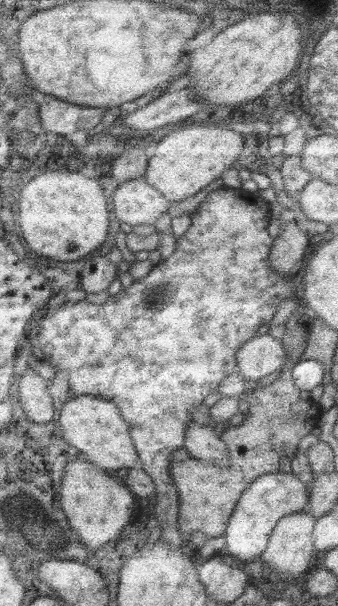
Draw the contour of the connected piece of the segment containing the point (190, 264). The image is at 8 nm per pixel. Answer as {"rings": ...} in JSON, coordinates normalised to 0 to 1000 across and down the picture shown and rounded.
{"rings":[[[657,305],[624,315],[624,318],[615,318],[604,332],[589,335],[583,343],[568,348],[562,375],[556,375],[556,381],[538,391],[521,394],[515,417],[497,427],[473,431],[473,437],[453,437],[456,444],[447,444],[432,455],[396,462],[379,475],[361,475],[346,485],[334,488],[322,487],[320,493],[308,500],[299,500],[296,505],[284,505],[278,500],[260,500],[251,493],[207,503],[189,500],[160,513],[151,513],[148,517],[154,520],[130,520],[112,530],[112,540],[118,540],[112,569],[118,569],[118,576],[124,576],[124,583],[133,586],[142,599],[160,604],[172,616],[186,619],[216,652],[278,652],[278,655],[328,662],[349,673],[358,690],[379,703],[391,734],[405,748],[408,761],[414,761],[414,774],[453,794],[462,827],[456,830],[456,856],[464,860],[467,873],[473,873],[476,891],[488,893],[506,906],[524,906],[524,903],[547,899],[550,891],[538,883],[527,881],[530,876],[524,875],[524,833],[530,830],[521,809],[500,785],[500,771],[506,767],[500,748],[538,734],[541,721],[547,719],[547,705],[565,695],[565,675],[577,668],[598,665],[615,649],[639,647],[651,629],[695,611],[695,583],[704,579],[704,574],[751,556],[757,543],[778,538],[781,533],[793,536],[793,530],[805,526],[805,520],[817,513],[817,503],[834,493],[882,497],[882,469],[876,467],[876,459],[840,454],[828,457],[828,454],[817,454],[817,450],[805,450],[793,444],[787,424],[793,424],[799,401],[805,401],[799,388],[787,384],[787,358],[796,361],[796,355],[799,342],[793,335],[757,317],[728,317],[713,310],[675,310]]]}

